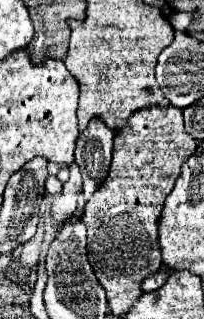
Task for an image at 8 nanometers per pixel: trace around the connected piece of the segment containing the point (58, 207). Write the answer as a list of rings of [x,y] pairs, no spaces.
[[[71,163],[69,165],[69,181],[63,183],[63,191],[61,195],[53,201],[51,205],[51,215],[53,215],[53,221],[57,223],[63,223],[63,219],[67,219],[69,215],[75,215],[77,211],[77,199],[81,195],[81,173],[79,173],[79,165],[77,163]]]

